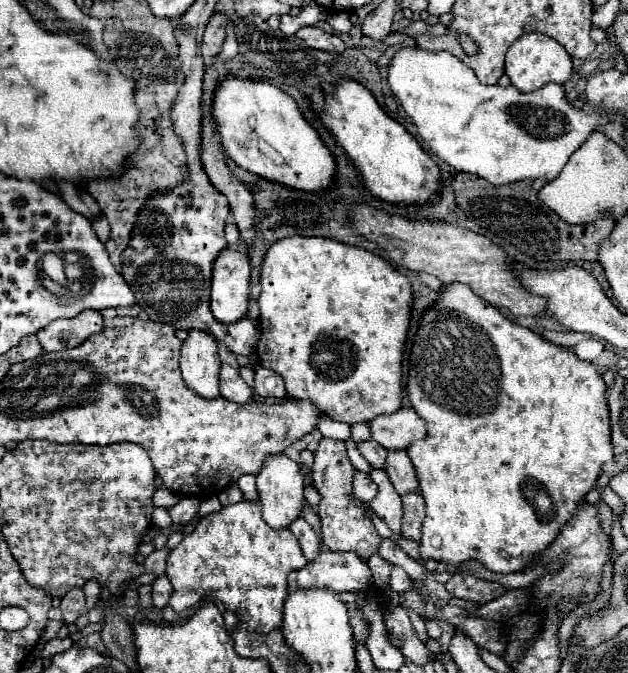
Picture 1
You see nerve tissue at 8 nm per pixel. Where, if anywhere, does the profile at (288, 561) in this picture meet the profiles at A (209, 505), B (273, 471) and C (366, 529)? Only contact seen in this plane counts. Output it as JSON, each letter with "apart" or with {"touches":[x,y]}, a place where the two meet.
{"A":{"touches":[211,513]},"B":{"touches":[266,522]},"C":"apart"}

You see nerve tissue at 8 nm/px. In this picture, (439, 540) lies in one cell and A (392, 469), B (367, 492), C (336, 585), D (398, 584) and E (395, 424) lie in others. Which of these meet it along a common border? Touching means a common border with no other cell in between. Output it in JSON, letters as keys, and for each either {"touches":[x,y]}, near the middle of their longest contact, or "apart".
{"A":{"touches":[414,469]},"B":"apart","C":"apart","D":"apart","E":{"touches":[423,420]}}

